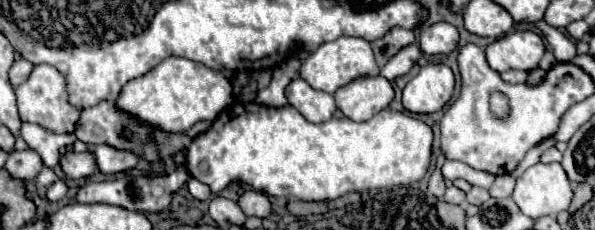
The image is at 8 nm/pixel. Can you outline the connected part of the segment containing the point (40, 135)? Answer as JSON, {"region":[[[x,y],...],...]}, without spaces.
{"region":[[[22,123],[22,133],[20,133],[26,143],[30,145],[30,149],[34,149],[46,167],[54,167],[58,165],[58,159],[60,159],[60,147],[73,144],[77,138],[74,133],[54,133],[54,131],[48,131],[40,125],[34,125],[34,123]]]}

